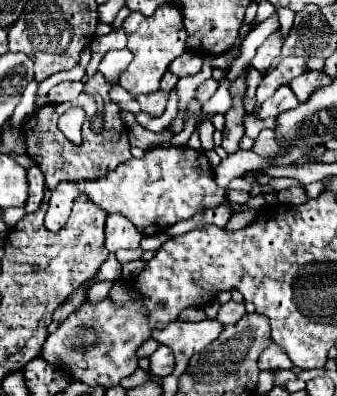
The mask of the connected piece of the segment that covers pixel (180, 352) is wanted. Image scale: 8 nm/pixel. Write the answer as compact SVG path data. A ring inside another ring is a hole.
M205 319L199 323L183 323L173 321L163 331L153 331L153 339L171 347L175 351L177 373L181 375L187 367L187 361L193 353L203 351L209 343L213 343L221 335L223 325L217 319Z

